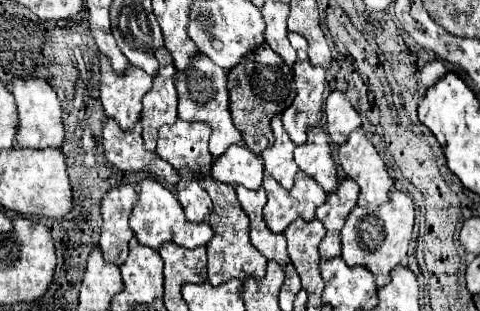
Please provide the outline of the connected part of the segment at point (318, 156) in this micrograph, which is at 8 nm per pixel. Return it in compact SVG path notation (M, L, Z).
M312 128L308 132L306 144L294 150L294 160L302 172L306 172L308 176L314 176L314 180L326 190L326 194L332 194L338 188L330 138L322 128Z

